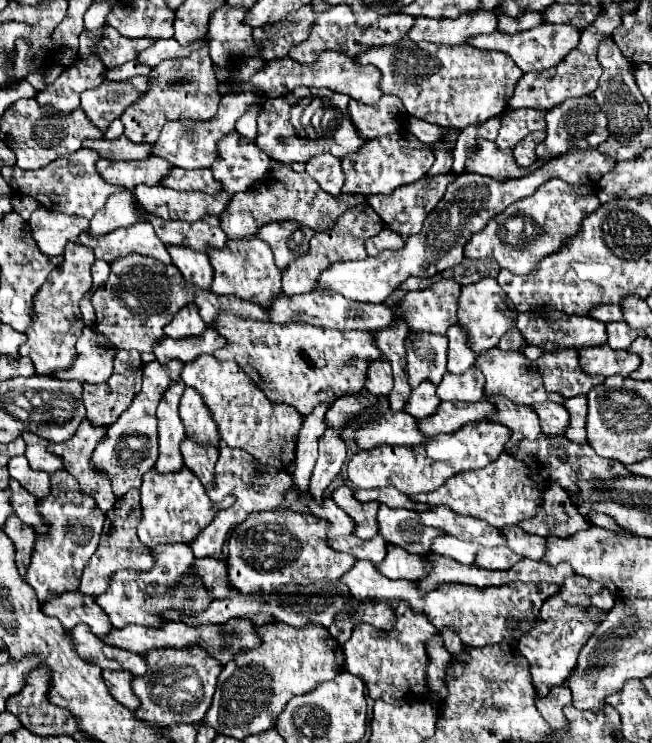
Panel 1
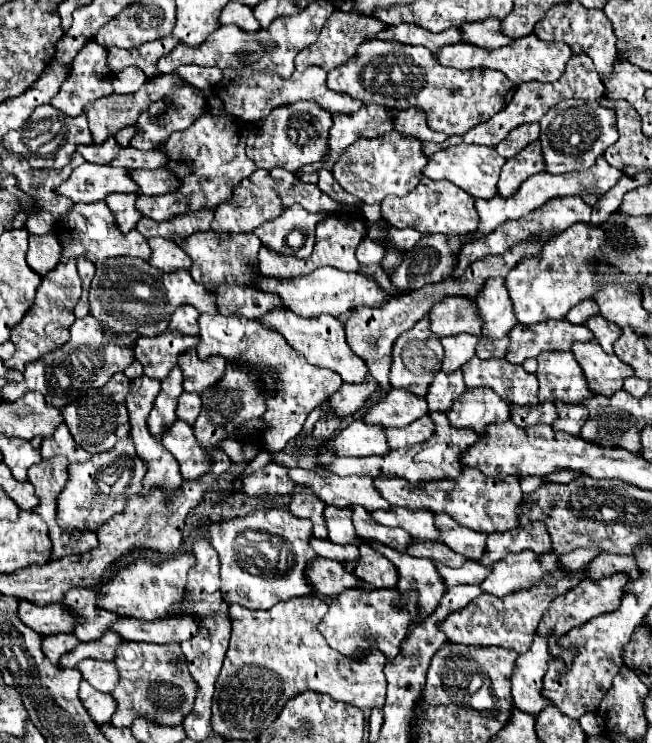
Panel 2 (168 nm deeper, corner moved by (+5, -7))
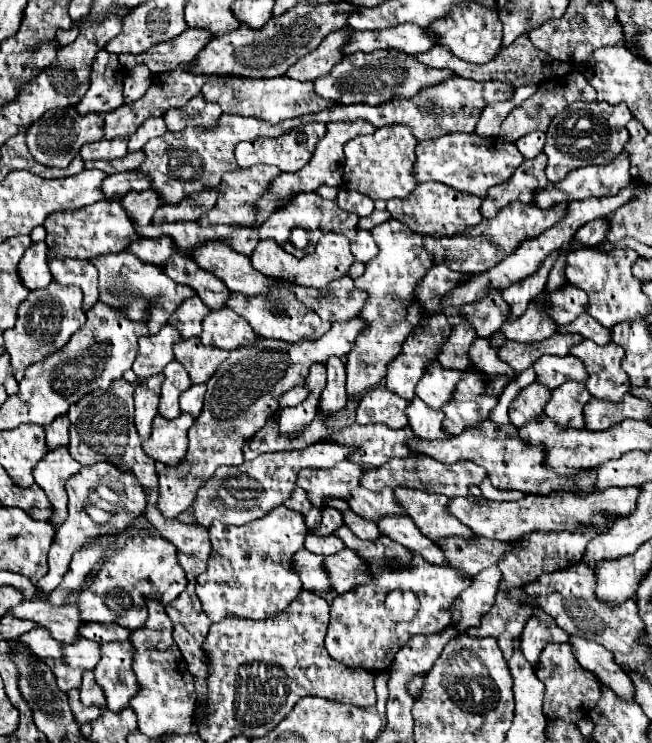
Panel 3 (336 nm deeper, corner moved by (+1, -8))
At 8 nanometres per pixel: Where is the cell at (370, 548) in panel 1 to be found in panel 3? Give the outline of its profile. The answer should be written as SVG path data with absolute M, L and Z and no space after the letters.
M309 534L307 540L305 540L305 548L313 554L321 554L321 556L329 556L329 554L335 554L339 550L343 550L343 542L337 538L337 536L315 536L315 534Z

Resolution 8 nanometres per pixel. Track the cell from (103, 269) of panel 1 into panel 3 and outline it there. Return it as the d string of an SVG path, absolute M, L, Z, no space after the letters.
M49 260L49 268L51 268L53 278L55 278L55 270L65 270L65 278L69 278L71 284L83 290L85 310L89 310L99 300L97 272L89 260Z

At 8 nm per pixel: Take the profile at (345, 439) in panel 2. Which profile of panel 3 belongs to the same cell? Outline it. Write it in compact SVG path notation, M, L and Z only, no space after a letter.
M315 442L299 452L273 452L257 456L255 460L251 460L251 464L243 462L241 466L219 466L215 474L197 490L197 498L191 506L193 520L197 526L211 528L213 520L241 526L263 518L267 512L271 512L271 508L281 506L290 498L297 482L297 474L303 468L329 468L331 464L345 460L347 452L351 452L351 448L335 442Z

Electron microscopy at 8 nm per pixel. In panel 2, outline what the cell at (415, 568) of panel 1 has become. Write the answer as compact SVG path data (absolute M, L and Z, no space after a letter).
M369 543L359 545L359 549L363 551L363 559L359 559L359 563L343 563L347 567L347 571L355 571L355 575L359 575L359 579L363 579L365 583L369 583L377 589L395 587L399 581L397 567L385 555L375 551Z

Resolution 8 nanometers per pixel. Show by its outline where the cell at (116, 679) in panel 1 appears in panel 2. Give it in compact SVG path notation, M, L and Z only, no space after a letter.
M83 681L79 687L79 697L83 699L87 711L91 711L91 719L95 719L95 723L105 725L111 721L117 707L117 701L111 693L101 693L95 687L91 687L91 683Z

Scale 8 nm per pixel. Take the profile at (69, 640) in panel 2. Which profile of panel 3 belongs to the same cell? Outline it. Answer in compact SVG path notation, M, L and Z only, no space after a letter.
M33 628L31 632L23 634L19 638L19 644L23 644L33 656L39 658L59 658L61 656L61 644L57 640L51 640L43 628Z

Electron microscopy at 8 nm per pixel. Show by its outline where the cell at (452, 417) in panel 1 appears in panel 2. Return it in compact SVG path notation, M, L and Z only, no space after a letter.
M425 415L423 419L417 419L415 423L409 423L407 427L387 429L387 441L391 443L391 449L423 443L431 435L435 435L435 423L429 415Z

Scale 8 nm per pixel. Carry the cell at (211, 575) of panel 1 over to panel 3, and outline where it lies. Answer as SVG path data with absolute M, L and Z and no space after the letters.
M147 528L131 530L127 532L123 546L103 560L93 584L81 590L77 606L83 622L115 622L127 630L135 630L147 620L143 596L169 604L175 596L179 596L179 592L183 592L185 586L187 580L183 576L183 568L179 568L175 546Z

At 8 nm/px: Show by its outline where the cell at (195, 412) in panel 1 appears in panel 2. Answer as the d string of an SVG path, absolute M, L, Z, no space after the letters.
M181 393L177 405L177 417L189 425L195 425L199 413L201 413L201 397L197 393Z

